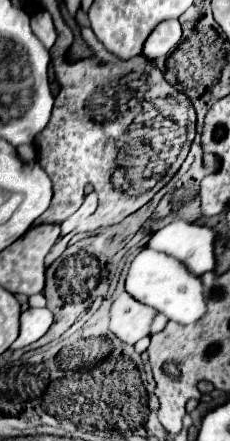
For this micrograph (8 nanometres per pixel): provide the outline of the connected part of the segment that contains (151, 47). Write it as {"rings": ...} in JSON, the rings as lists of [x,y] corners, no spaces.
{"rings":[[[164,21],[160,23],[148,37],[142,55],[148,59],[156,59],[156,57],[168,57],[180,43],[182,37],[182,29],[178,21]]]}

